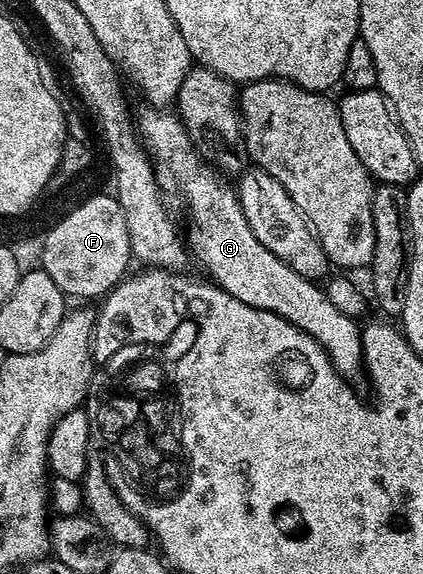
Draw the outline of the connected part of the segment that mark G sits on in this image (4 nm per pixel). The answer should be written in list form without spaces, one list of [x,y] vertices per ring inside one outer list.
[[[148,107],[145,110],[145,113],[141,117],[139,114],[138,117],[138,132],[144,148],[148,150],[148,155],[152,158],[161,194],[173,193],[184,204],[184,213],[188,216],[186,245],[194,261],[197,261],[202,268],[208,269],[209,275],[207,274],[207,276],[219,288],[225,289],[234,299],[255,309],[270,311],[274,315],[286,319],[294,327],[306,331],[306,335],[313,337],[327,351],[330,363],[336,368],[337,375],[349,383],[356,383],[356,380],[362,377],[365,372],[364,348],[360,338],[362,329],[357,318],[342,315],[342,311],[338,311],[338,307],[334,307],[334,303],[330,303],[323,288],[315,280],[298,275],[298,271],[294,271],[294,267],[282,263],[282,259],[278,259],[278,255],[274,255],[274,251],[266,251],[266,247],[262,247],[262,243],[258,243],[254,231],[250,231],[250,223],[246,223],[246,215],[242,211],[240,198],[236,196],[235,188],[231,184],[227,185],[224,182],[227,180],[213,169],[192,146],[192,140],[188,137],[188,128],[175,112],[165,111],[160,107]]]

